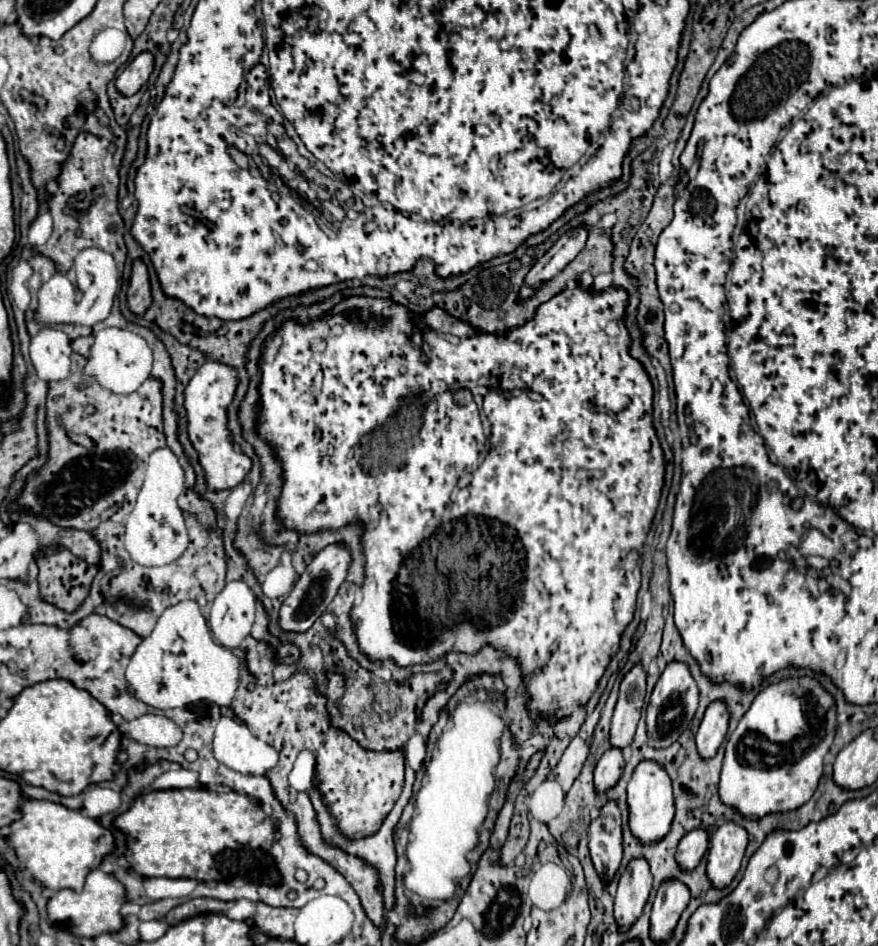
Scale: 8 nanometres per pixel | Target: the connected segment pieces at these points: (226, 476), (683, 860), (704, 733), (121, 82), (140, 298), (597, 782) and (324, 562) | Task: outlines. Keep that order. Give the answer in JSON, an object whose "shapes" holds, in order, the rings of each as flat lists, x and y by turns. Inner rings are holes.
{"shapes":[[[206,361,184,389,188,439,192,441,192,447,198,453,198,461,206,473,208,491,234,489,236,485,240,485,244,481,246,473,252,467,252,461,240,449,236,449,232,445,230,433,228,433,226,409,234,399,236,385,238,385,238,377,232,367,222,365,218,361]],[[694,829,686,837,682,837,676,849,676,863,682,871,692,871,702,861,708,849,708,839,708,833,702,829]],[[714,701,708,705,706,715,696,733,696,747,700,757,704,759,714,757,720,745,724,743,726,731,728,731,728,709,724,701]],[[140,53,116,79,116,89,122,95,134,95,150,77,154,67,154,57,150,53]],[[134,261,130,287,128,287,128,307,132,313,144,315,150,301,152,301,152,295,150,295,150,281,148,281,146,265,142,261]],[[608,749,602,759,598,761,596,769,594,769,594,787,596,787,596,793,604,793,608,789,612,789,620,775,622,775,622,769,624,769,624,757,622,757,622,751,620,749]],[[330,545,330,547,322,549,314,557,314,561,304,569,304,573,296,581,294,589,290,591,290,595,284,599,284,603,280,607,280,613,278,613,280,629,290,631,290,633,302,633,302,631,310,629,312,623,326,611,326,607,334,599,338,587,346,579,348,565,350,565,350,553,344,545]]]}

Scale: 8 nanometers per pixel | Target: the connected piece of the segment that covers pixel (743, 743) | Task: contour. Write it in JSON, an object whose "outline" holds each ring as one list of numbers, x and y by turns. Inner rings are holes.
{"outline":[[800,677,788,679,776,685,768,685,758,693,752,707,740,719,736,731,726,743,726,755,720,775,720,801,730,805,746,819,762,819,772,813,784,813,802,807,818,787,822,777,824,755,836,733,836,705,830,693,826,693,816,679]]}

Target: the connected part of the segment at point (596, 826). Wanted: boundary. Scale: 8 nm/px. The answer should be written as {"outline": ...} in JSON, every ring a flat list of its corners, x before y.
{"outline":[[610,801,600,809,600,817,592,821,588,831,590,857,602,881,612,881,622,861,620,825,620,809,614,801]]}

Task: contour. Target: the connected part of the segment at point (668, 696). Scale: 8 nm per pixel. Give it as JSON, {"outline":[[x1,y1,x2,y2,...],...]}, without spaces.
{"outline":[[670,663,662,677,658,679,652,695,650,695,650,703,648,703,648,715,646,715,646,731,648,731,648,745,652,749,664,749,670,747,674,741,678,741,678,737,688,729,694,713,698,707,698,687,696,681,692,679,688,667,684,663]]}

